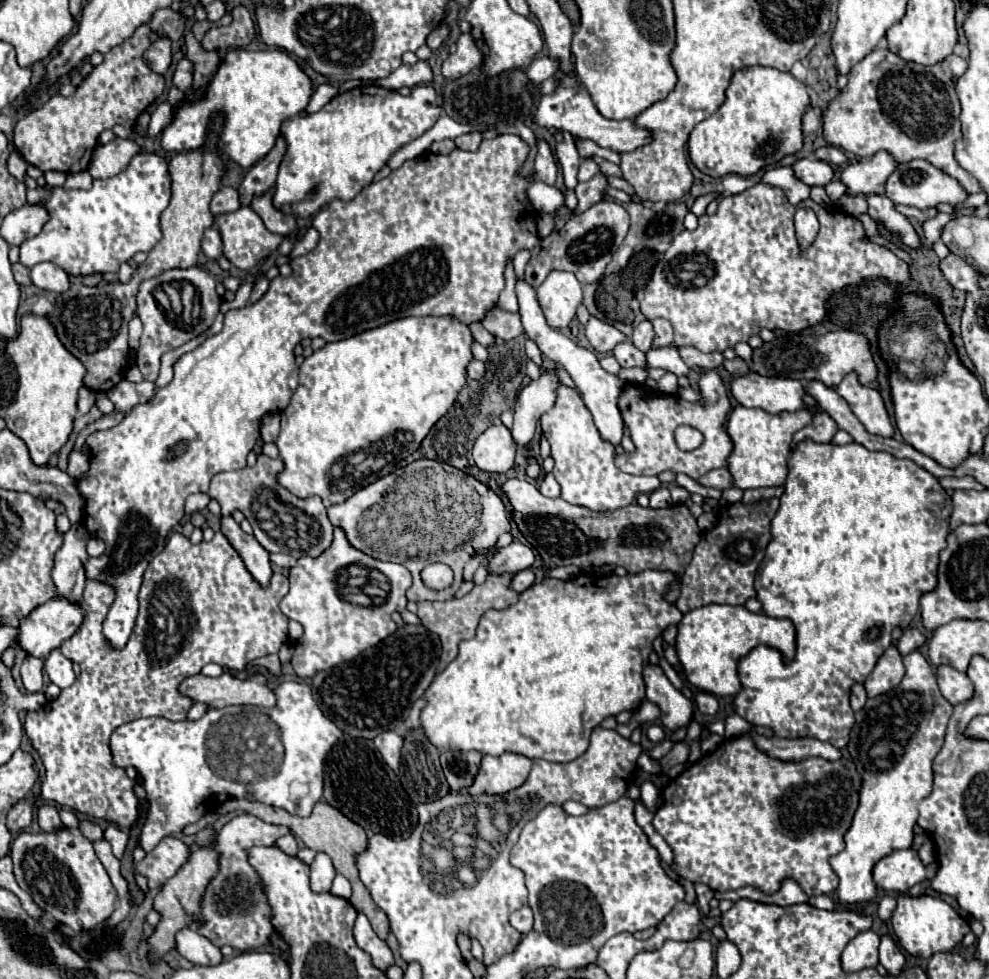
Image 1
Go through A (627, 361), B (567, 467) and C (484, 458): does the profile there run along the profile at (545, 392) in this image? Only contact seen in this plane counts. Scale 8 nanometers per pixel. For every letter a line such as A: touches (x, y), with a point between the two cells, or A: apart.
A: apart
B: touches (550, 408)
C: touches (513, 437)

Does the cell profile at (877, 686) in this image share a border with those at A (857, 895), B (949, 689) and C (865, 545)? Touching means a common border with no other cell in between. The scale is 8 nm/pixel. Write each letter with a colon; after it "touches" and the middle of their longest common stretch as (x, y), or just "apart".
A: touches (893, 687)
B: apart
C: touches (876, 662)

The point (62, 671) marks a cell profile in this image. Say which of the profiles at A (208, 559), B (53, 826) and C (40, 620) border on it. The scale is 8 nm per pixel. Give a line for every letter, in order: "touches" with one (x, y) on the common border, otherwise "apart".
A: touches (65, 655)
B: apart
C: touches (50, 652)

